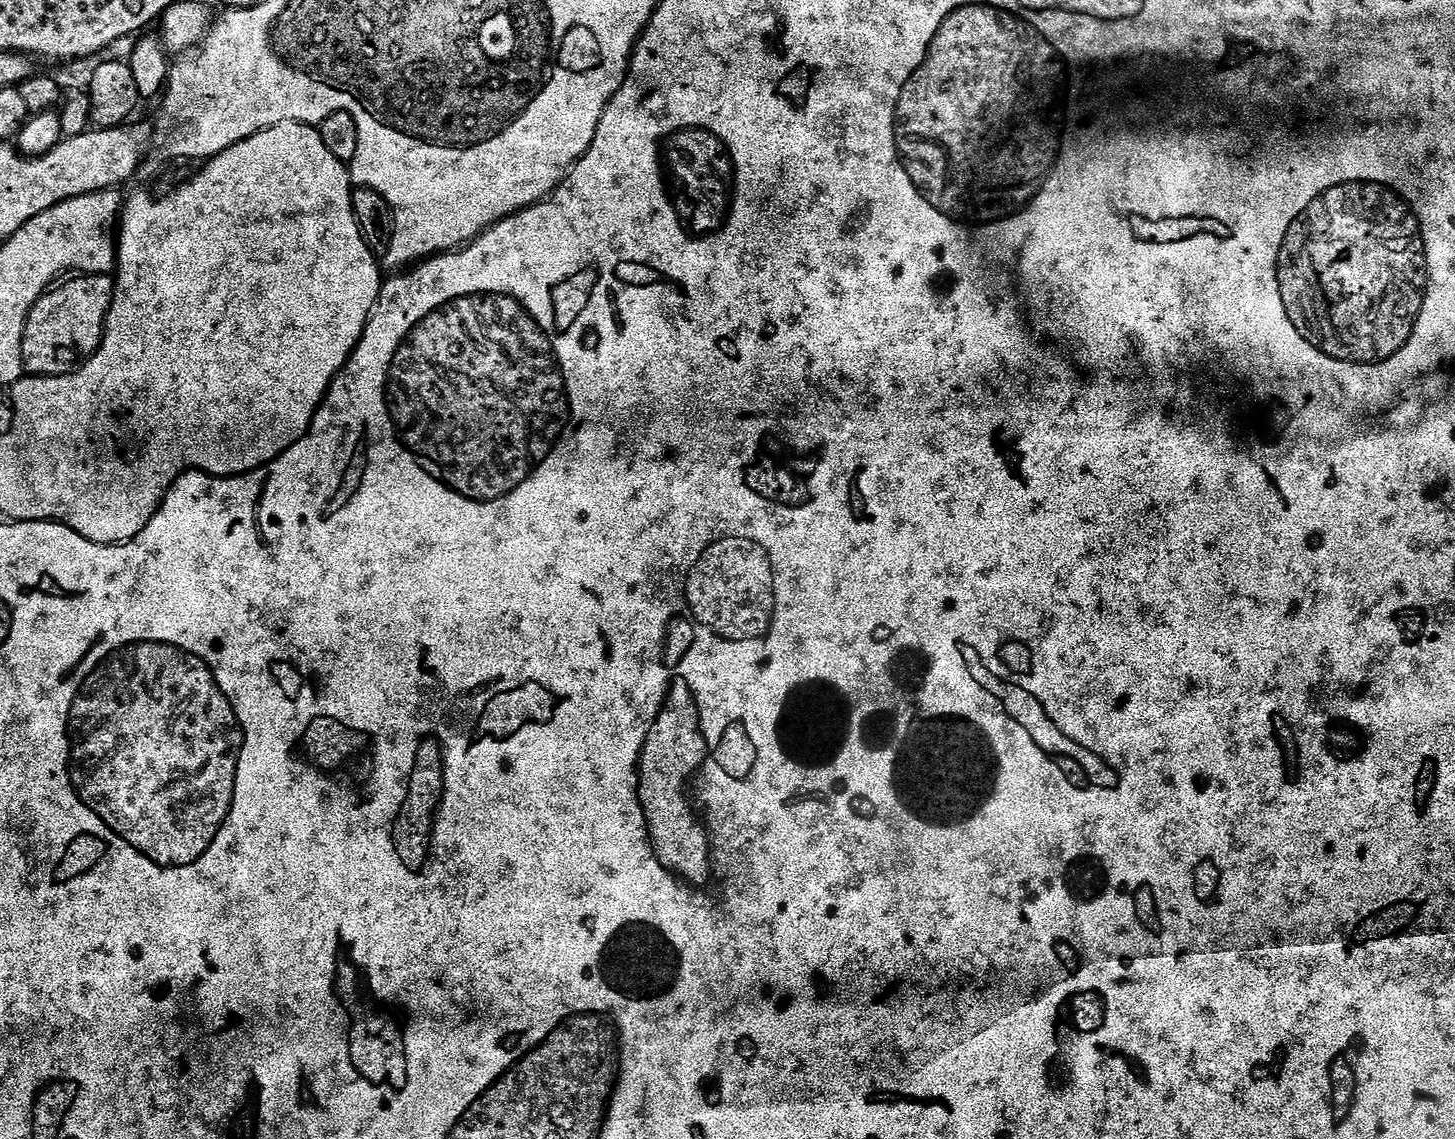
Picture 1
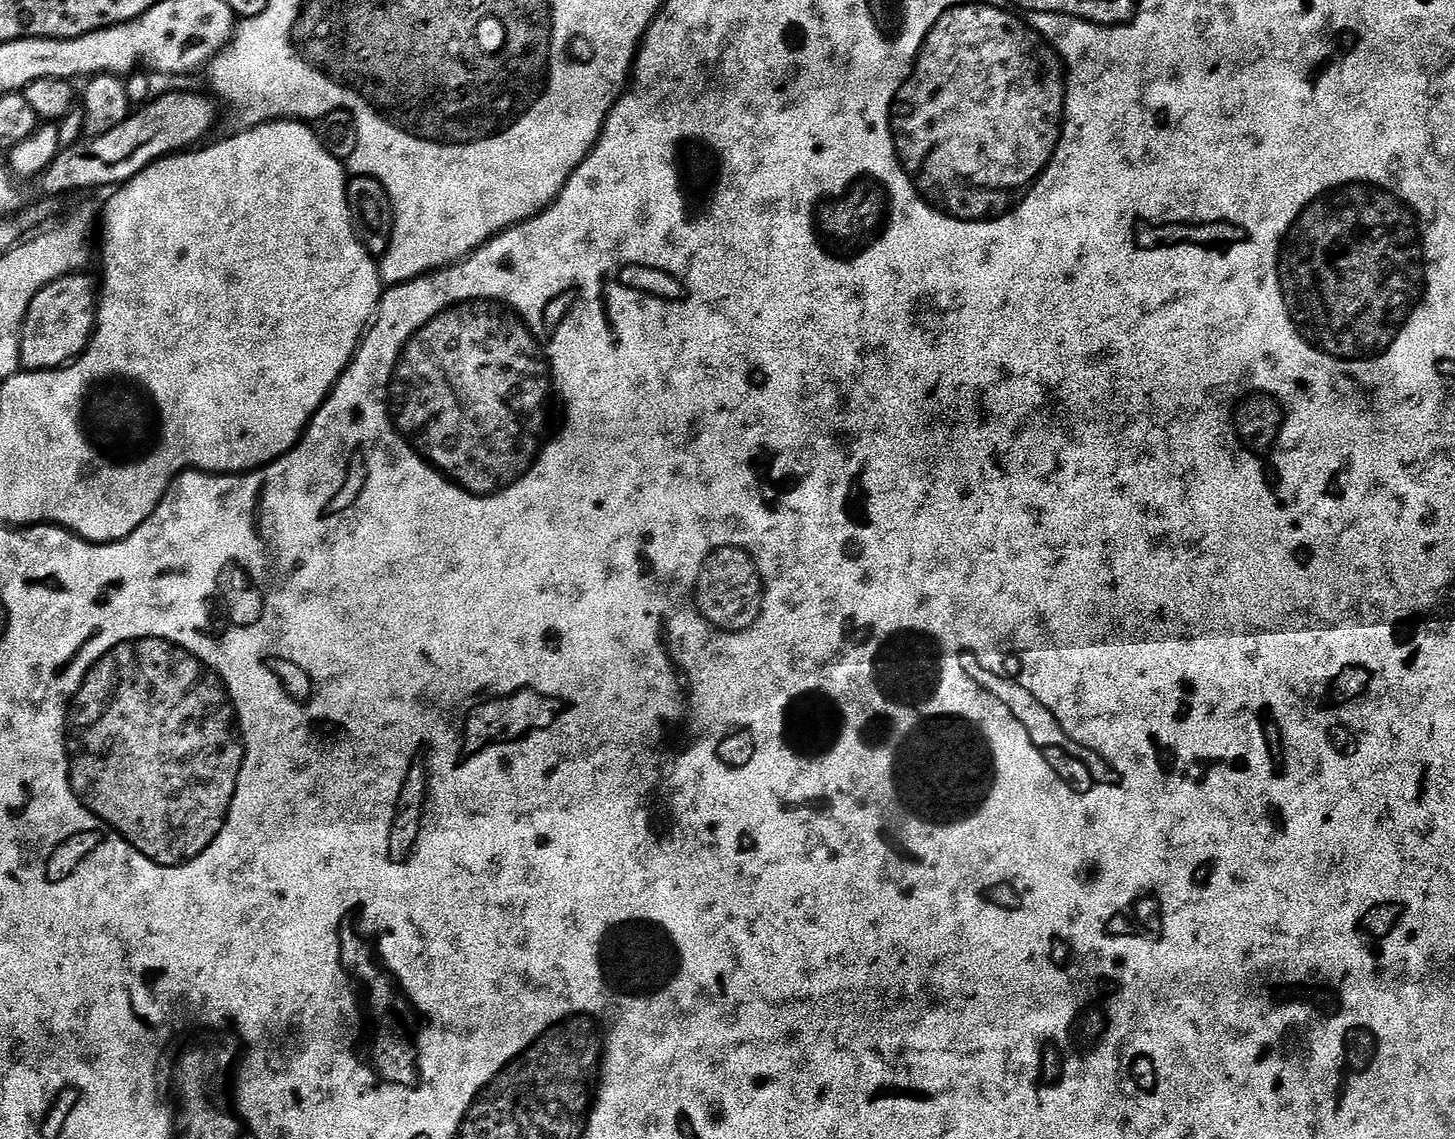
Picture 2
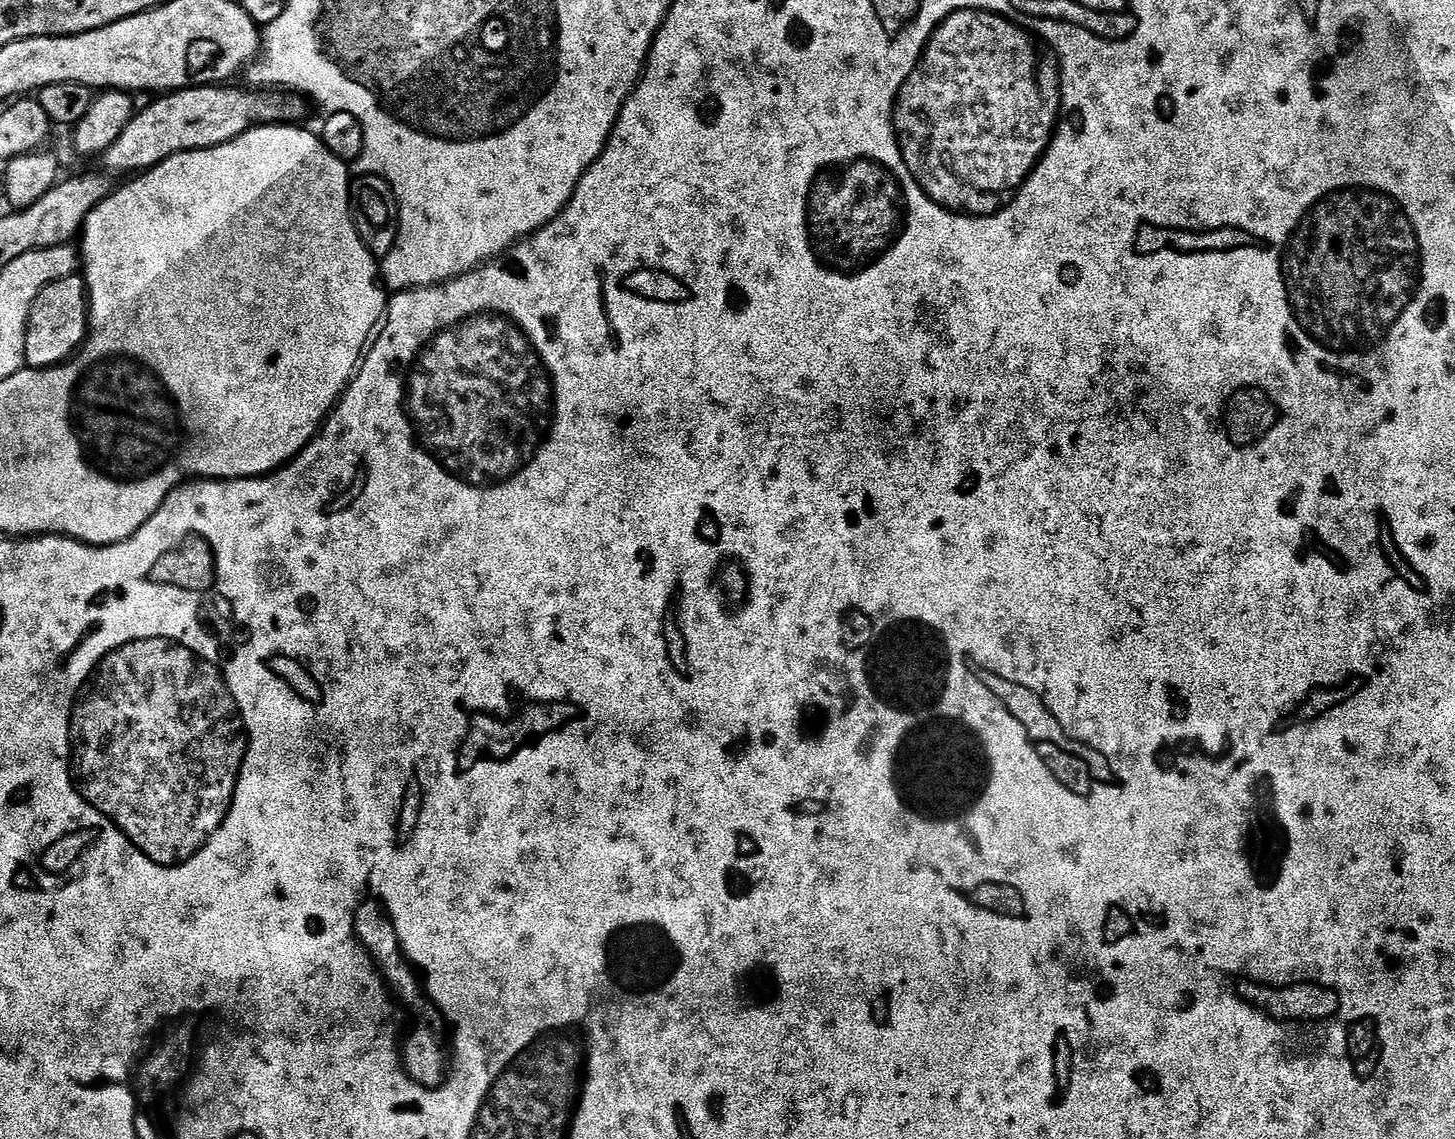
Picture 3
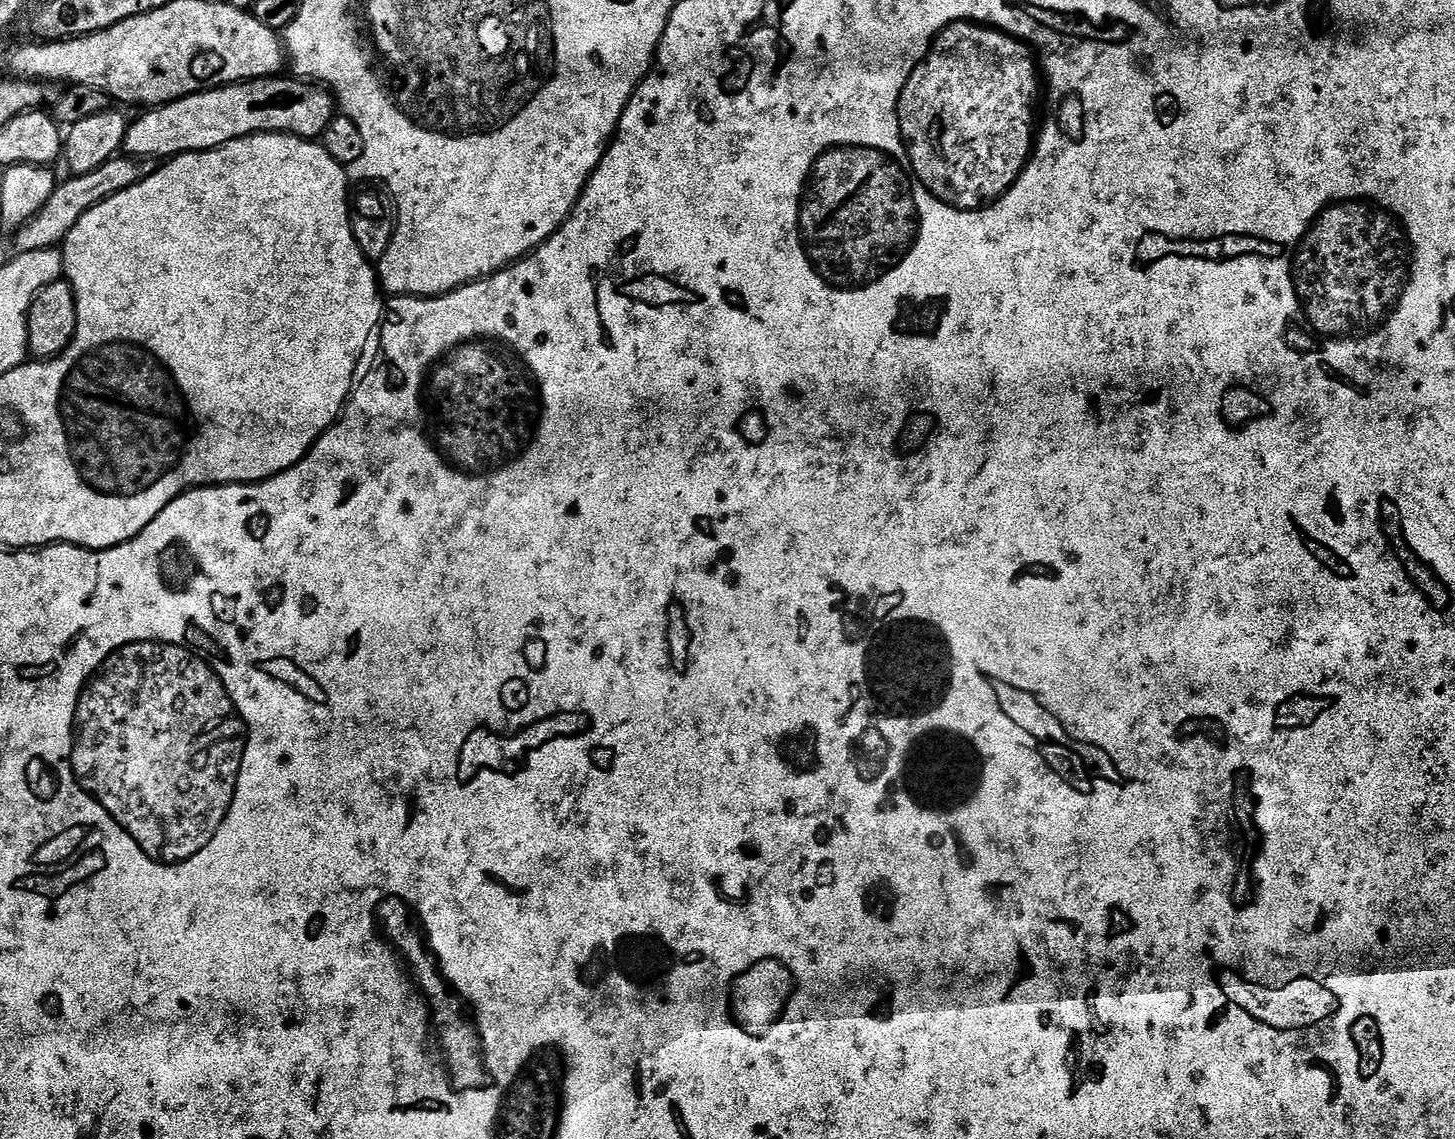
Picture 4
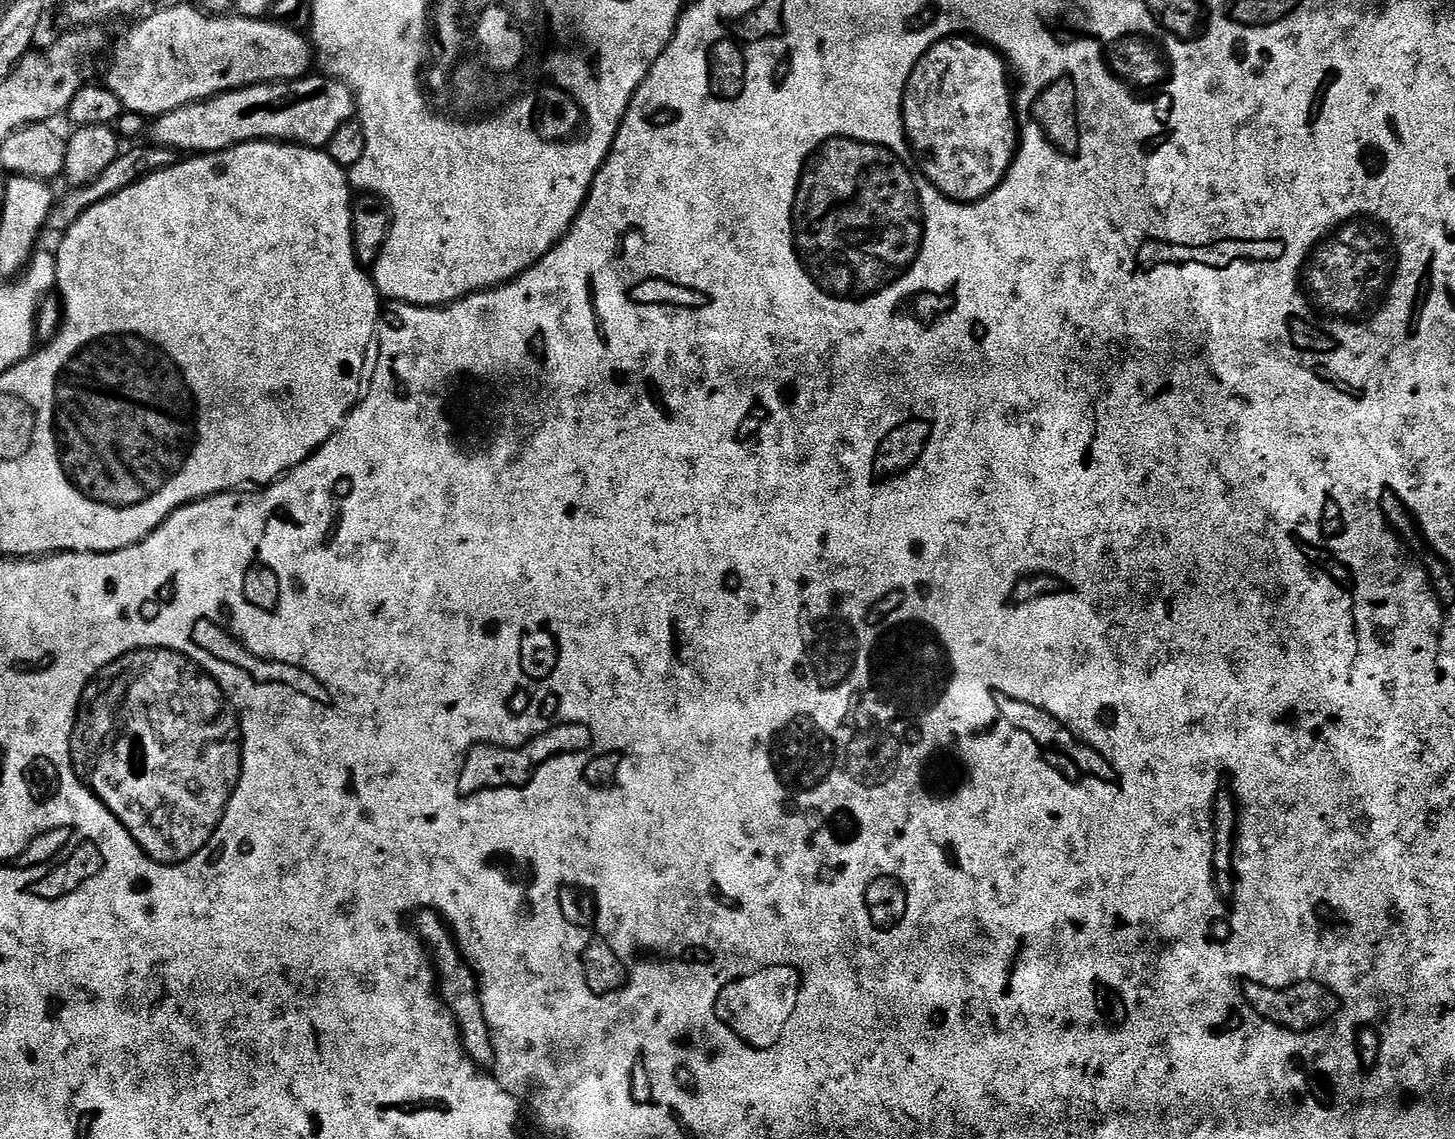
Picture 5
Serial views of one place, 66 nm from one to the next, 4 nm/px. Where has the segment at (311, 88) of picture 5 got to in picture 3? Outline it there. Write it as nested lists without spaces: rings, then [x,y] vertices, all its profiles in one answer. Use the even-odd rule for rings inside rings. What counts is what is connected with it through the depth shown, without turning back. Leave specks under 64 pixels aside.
[[[232,86],[183,88],[180,92],[170,92],[153,99],[156,101],[149,108],[141,107],[126,130],[122,130],[118,142],[104,152],[103,171],[108,174],[140,174],[174,154],[225,144],[257,126],[295,125],[303,121],[300,119],[310,109],[309,101],[296,92],[228,87]]]

